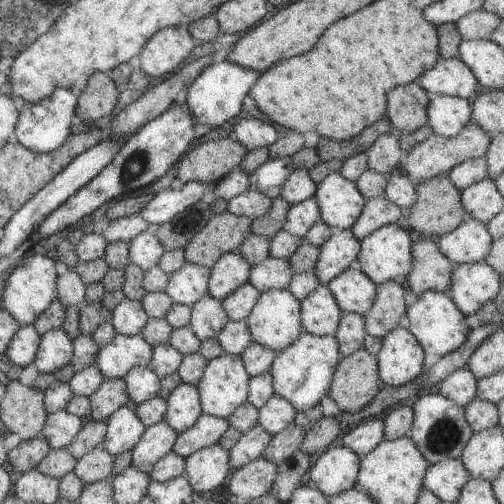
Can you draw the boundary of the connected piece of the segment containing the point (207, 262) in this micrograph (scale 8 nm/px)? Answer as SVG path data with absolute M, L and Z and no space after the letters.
M227 212L214 214L184 246L185 263L207 268L223 254L234 252L249 236L252 218Z

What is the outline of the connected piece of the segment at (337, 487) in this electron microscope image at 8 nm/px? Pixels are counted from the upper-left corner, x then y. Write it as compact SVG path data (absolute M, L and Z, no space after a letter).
M344 446L324 449L311 461L310 484L324 496L333 496L354 485L359 470L360 456Z

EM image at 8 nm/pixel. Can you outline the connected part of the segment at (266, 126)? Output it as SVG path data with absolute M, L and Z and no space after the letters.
M245 118L233 125L228 137L250 151L269 146L279 134L279 129L272 123L261 122L258 118Z

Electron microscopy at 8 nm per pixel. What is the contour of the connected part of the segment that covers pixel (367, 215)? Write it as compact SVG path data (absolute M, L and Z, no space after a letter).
M382 196L371 197L365 199L357 220L351 224L349 230L351 230L351 234L355 238L361 239L384 224L395 223L399 216L404 213L406 211L402 208L397 208L391 202L387 202Z

